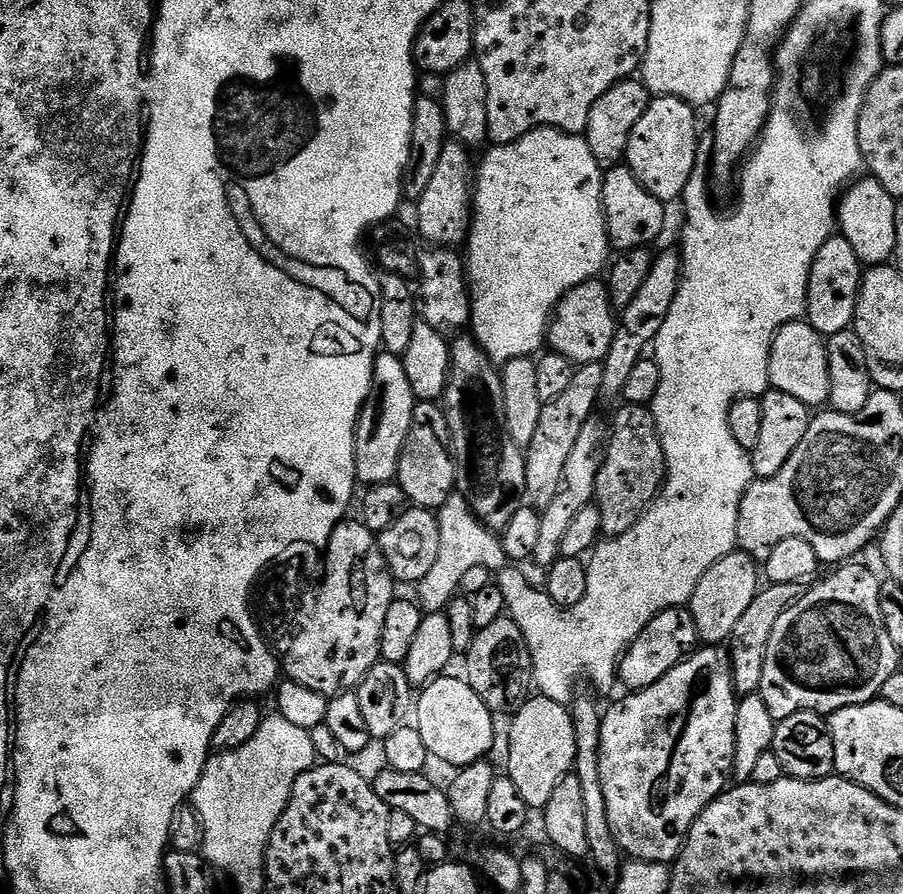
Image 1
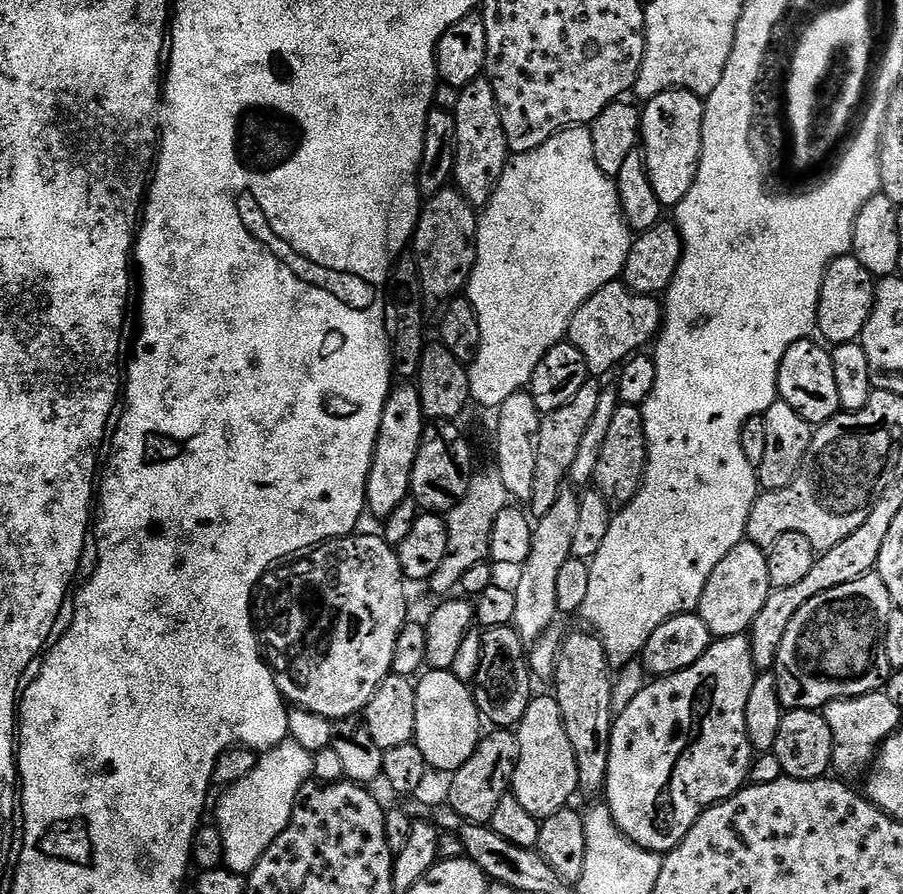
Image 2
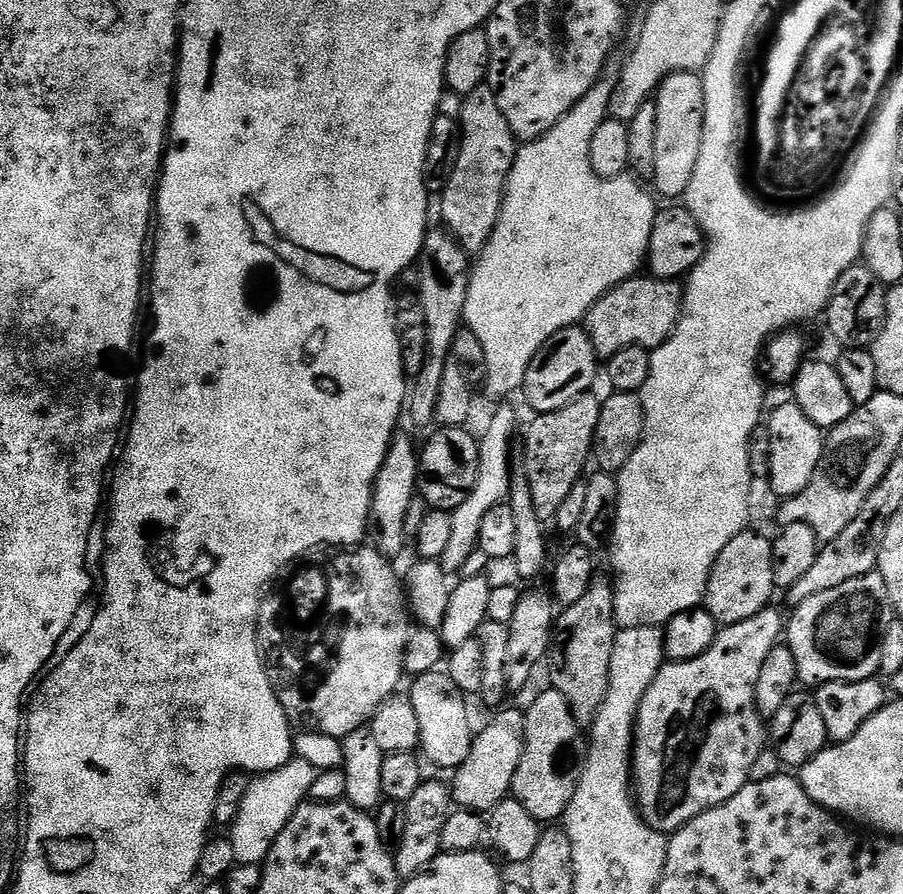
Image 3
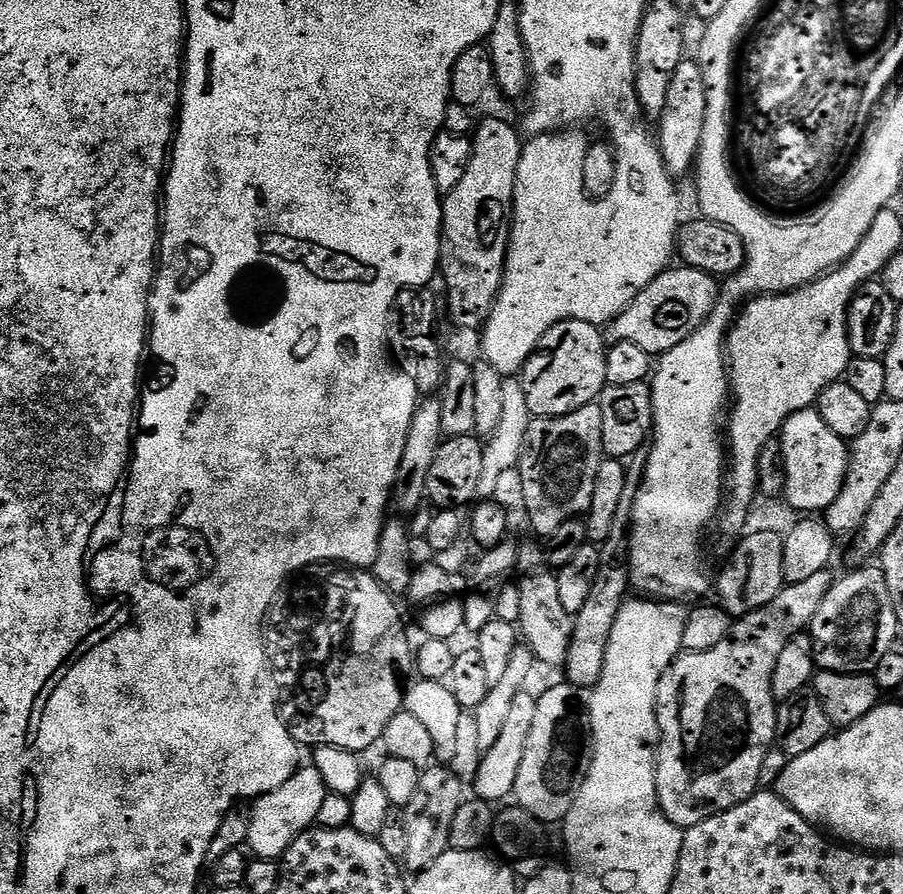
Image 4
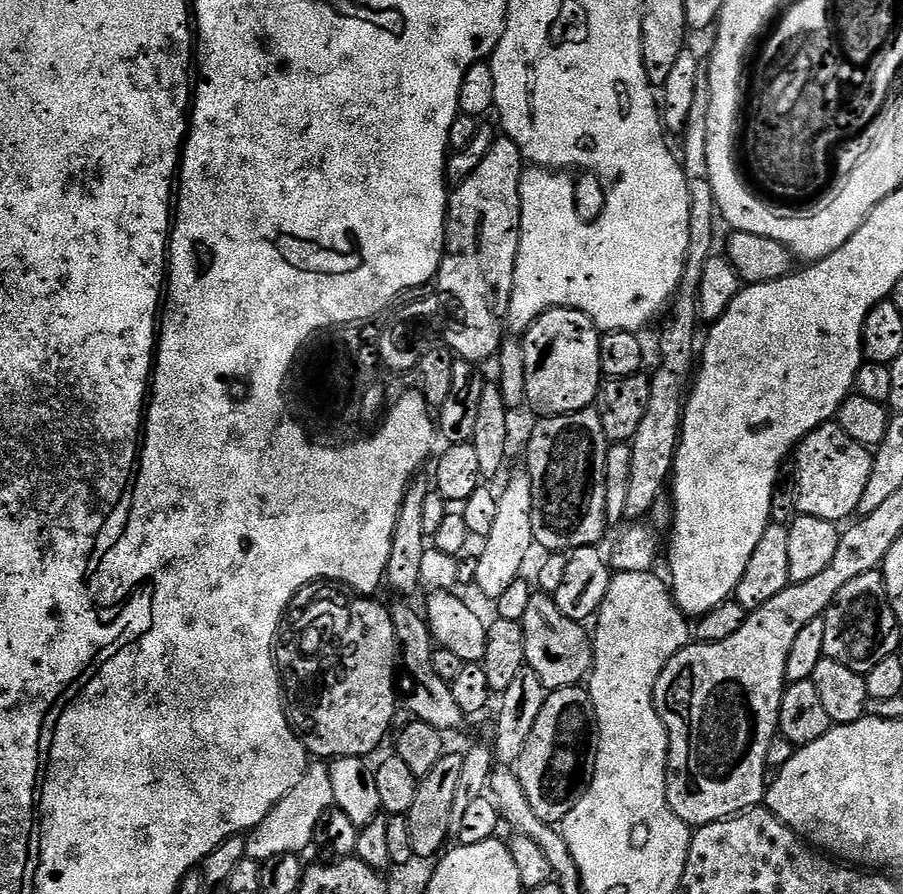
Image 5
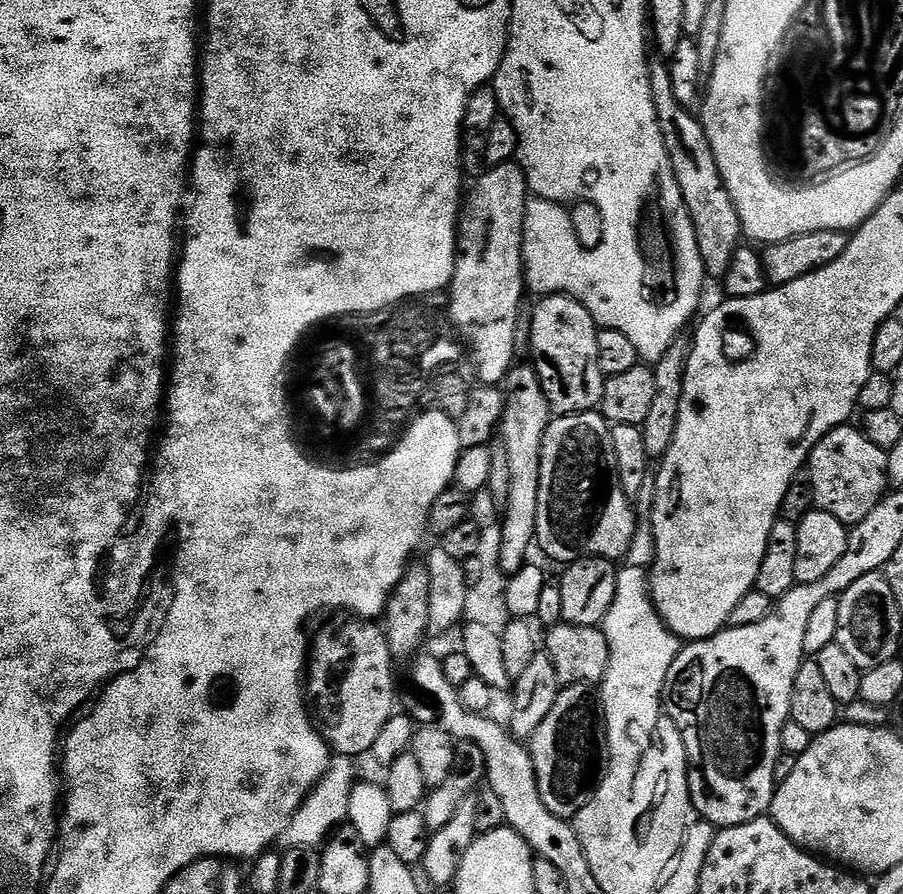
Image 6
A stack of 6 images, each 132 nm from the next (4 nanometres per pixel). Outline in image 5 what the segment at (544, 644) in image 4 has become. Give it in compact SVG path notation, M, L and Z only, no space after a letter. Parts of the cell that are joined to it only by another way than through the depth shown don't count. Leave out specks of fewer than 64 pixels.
M533 591L522 621L526 634L526 665L542 678L545 689L577 687L592 670L592 636L579 620L566 618L549 593Z

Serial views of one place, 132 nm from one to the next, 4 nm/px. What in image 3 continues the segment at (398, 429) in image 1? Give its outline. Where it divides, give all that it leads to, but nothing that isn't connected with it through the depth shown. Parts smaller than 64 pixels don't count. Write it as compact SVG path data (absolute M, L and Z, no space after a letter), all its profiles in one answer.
M397 434L392 438L392 444L388 448L386 458L382 462L382 470L378 470L376 487L372 490L372 513L368 519L370 525L370 540L381 554L389 558L397 558L404 552L404 547L409 547L410 538L406 534L406 510L410 510L410 502L418 494L418 485L422 469L420 467L420 452L418 444L415 444L408 436Z

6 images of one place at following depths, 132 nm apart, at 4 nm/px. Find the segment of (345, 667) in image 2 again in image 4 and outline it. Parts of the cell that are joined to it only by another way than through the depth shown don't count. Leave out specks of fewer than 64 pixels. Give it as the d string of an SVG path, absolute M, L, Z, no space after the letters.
M361 570L357 576L342 577L348 584L348 596L352 604L356 604L356 656L352 656L352 664L348 664L344 676L332 683L332 696L328 696L328 704L320 708L320 722L317 731L312 736L312 744L319 746L329 744L342 750L350 750L364 754L367 748L372 748L384 739L386 725L390 718L402 710L402 686L396 677L396 664L411 665L414 660L413 645L408 645L408 636L404 633L404 620L400 617L400 608L396 605L397 597L389 592L371 571Z

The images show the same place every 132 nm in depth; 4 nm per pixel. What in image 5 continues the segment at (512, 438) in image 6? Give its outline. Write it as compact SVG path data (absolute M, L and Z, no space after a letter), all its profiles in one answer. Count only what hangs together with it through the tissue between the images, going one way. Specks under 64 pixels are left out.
M520 470L517 476L508 480L504 489L499 489L496 497L498 502L498 514L494 518L494 526L487 536L488 541L479 549L478 574L475 587L480 587L480 592L489 602L500 599L502 594L515 580L521 579L524 563L528 560L528 551L534 548L536 535L534 534L534 490L532 489L532 478L527 471Z

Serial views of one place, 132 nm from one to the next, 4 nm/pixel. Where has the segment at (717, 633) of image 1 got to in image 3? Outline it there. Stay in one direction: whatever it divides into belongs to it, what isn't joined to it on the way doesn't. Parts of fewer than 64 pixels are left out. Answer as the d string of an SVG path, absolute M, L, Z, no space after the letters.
M745 530L736 535L726 550L718 554L710 570L702 607L715 618L717 625L746 622L746 618L754 618L754 614L773 603L772 592L775 593L777 587L774 582L772 540L752 531Z

